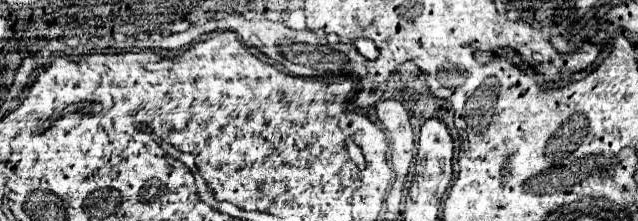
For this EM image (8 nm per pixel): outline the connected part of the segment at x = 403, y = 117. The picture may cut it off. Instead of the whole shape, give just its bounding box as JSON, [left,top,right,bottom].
[377,100,413,204]

